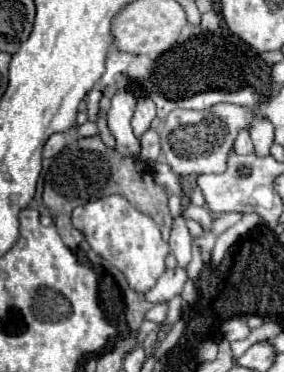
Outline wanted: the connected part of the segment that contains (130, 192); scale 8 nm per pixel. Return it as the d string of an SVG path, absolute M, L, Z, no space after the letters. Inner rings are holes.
M78 136L78 138L70 140L68 146L54 158L54 162L44 178L44 204L52 212L56 212L54 214L56 226L60 230L62 240L68 246L78 246L78 242L82 240L82 234L70 222L72 208L92 202L92 200L98 200L100 196L112 196L112 194L124 196L136 210L152 216L152 220L156 220L156 224L160 224L164 240L168 240L170 230L172 230L168 194L164 192L162 186L156 184L156 180L154 180L152 172L148 172L148 168L144 168L144 178L142 178L142 174L136 168L136 158L122 156L120 152L106 148L104 142L100 140L100 136L92 136L92 138Z

